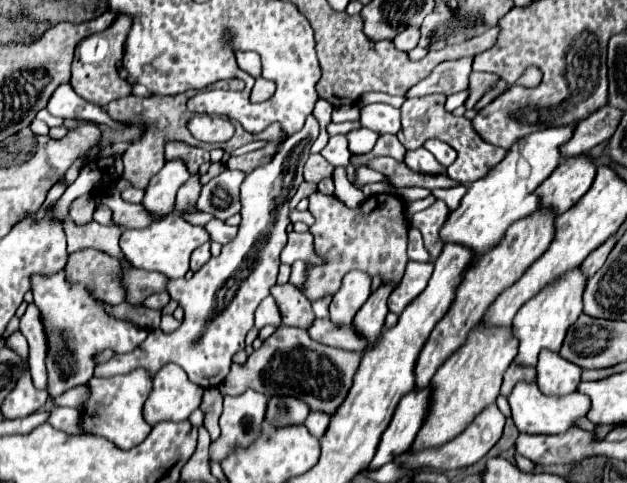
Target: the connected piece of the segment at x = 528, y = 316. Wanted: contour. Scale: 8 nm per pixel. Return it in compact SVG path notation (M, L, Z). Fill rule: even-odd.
M581 268L567 270L563 278L557 278L553 284L535 294L529 302L525 302L513 318L513 330L519 338L519 354L515 358L517 364L537 364L537 356L543 348L561 348L567 328L577 320L583 312L583 290L585 290L585 274Z

